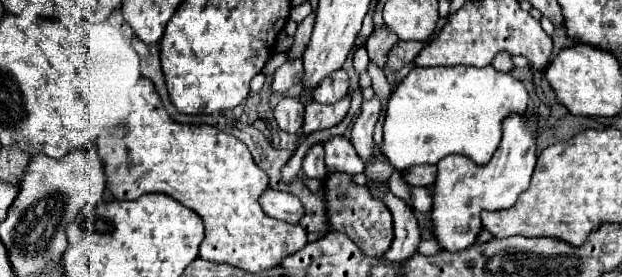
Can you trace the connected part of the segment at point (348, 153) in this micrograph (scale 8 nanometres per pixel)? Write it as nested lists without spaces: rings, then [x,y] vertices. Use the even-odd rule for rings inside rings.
[[[335,136],[327,140],[323,146],[325,146],[325,164],[329,172],[343,172],[351,176],[363,172],[363,160],[359,158],[359,154],[355,154],[355,148],[347,138]]]

